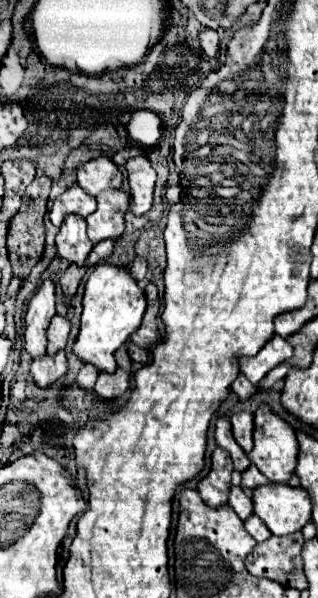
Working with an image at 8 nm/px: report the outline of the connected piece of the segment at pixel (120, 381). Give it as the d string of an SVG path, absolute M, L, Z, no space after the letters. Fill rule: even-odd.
M119 349L115 352L117 362L117 370L114 374L99 374L97 384L95 384L95 394L101 398L119 398L127 392L129 382L131 382L131 361L127 356L124 356L123 350ZM127 362L129 366L127 366Z

